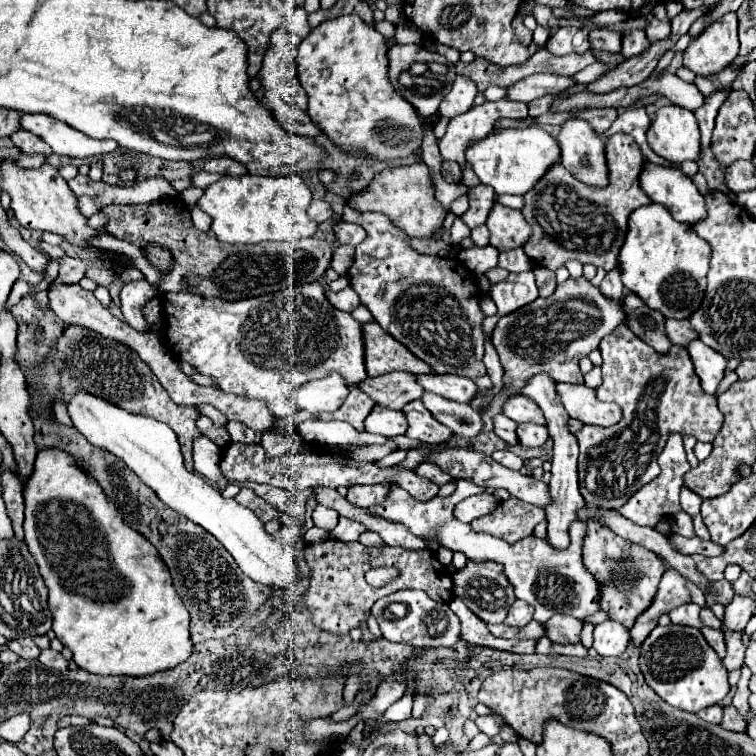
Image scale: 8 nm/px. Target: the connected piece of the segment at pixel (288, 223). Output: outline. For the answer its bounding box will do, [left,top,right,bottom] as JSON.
[198,174,316,244]

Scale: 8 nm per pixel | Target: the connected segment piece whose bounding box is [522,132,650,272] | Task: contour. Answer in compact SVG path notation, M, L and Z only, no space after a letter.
M618 132L606 142L606 162L608 162L608 186L588 186L572 178L562 164L552 166L536 186L524 194L522 214L532 226L532 238L524 244L524 252L538 266L548 270L562 268L568 260L578 260L582 264L594 264L606 272L616 268L618 252L624 242L628 214L650 198L638 184L638 174L644 164L644 156L638 144L626 134Z

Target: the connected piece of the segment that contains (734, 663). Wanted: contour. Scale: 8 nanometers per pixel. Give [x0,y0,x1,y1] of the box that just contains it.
[722,632,746,672]

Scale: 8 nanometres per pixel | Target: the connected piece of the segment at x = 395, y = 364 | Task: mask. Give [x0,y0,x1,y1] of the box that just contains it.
[362,320,430,376]

